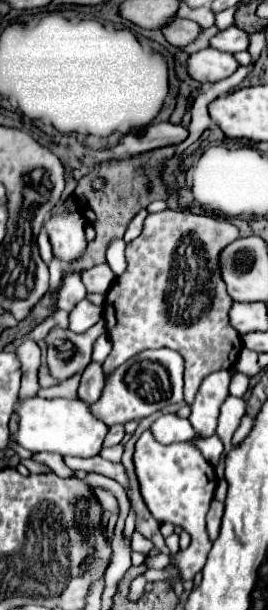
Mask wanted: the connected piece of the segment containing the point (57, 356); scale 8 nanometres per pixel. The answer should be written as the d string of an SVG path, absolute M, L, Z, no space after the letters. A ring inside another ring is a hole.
M98 321L94 327L80 335L58 327L48 333L48 367L56 379L64 381L74 373L86 369L86 365L90 363L94 341L106 331L104 325L104 321Z

